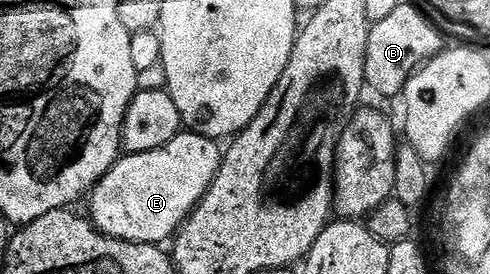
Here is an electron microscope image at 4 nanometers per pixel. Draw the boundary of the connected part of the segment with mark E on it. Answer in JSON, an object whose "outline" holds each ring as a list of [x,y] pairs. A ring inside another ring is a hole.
{"outline":[[[185,130],[183,133],[176,135],[174,141],[170,141],[162,149],[154,149],[150,153],[138,153],[137,155],[125,154],[123,157],[117,159],[116,164],[110,169],[110,173],[106,173],[106,177],[98,180],[96,186],[90,192],[90,200],[92,199],[90,218],[92,223],[104,235],[109,235],[122,241],[130,241],[131,243],[155,243],[157,245],[167,244],[175,236],[176,232],[179,231],[181,225],[186,222],[193,209],[200,204],[201,197],[207,193],[208,187],[212,183],[212,178],[218,173],[221,158],[222,147],[217,140],[208,139],[205,135],[195,135],[195,133],[189,130]]]}

